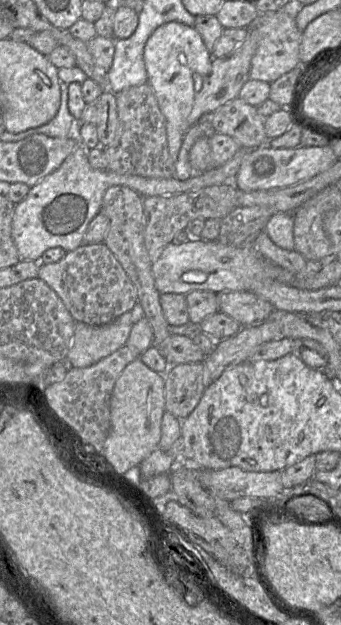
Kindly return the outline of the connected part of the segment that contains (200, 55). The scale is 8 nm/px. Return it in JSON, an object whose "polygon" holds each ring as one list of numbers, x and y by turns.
{"polygon":[[172,21,162,24,150,36,144,48,144,61,148,82,166,119,170,155,177,161,184,136,189,129,187,118,193,108,196,94,212,70,213,55,195,27]]}

